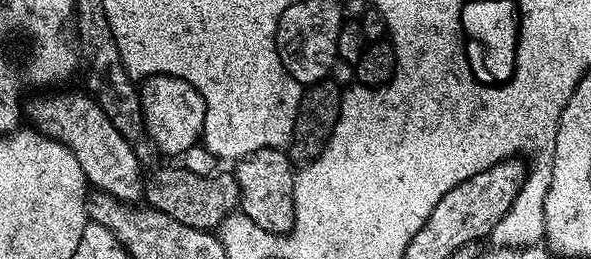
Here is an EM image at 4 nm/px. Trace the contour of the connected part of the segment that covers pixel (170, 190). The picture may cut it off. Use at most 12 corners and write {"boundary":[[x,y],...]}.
{"boundary":[[158,165],[144,179],[152,209],[216,231],[238,209],[232,173]]}

